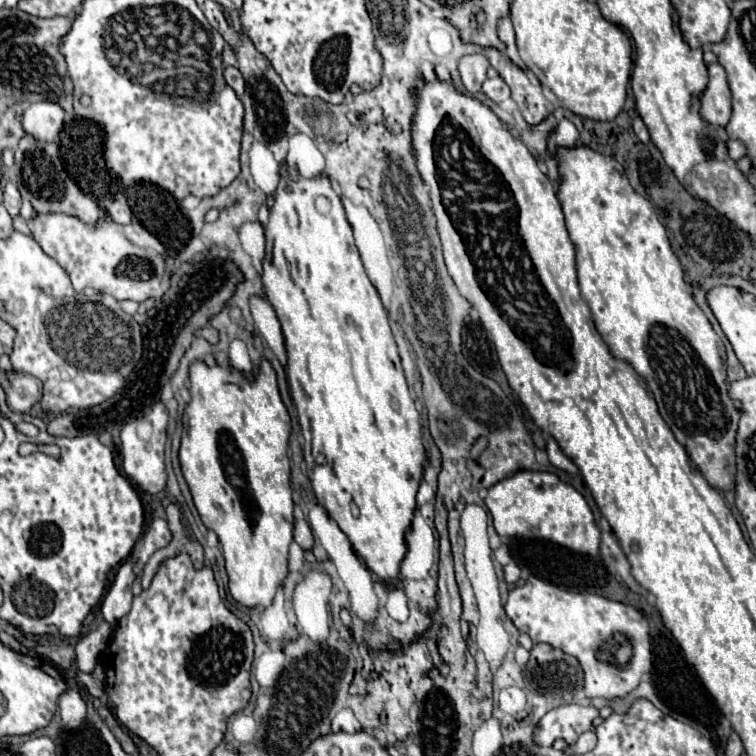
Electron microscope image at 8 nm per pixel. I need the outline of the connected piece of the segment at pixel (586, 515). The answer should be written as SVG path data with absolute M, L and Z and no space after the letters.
M520 470L488 488L486 506L500 536L546 538L580 554L600 554L600 530L584 496L552 472Z

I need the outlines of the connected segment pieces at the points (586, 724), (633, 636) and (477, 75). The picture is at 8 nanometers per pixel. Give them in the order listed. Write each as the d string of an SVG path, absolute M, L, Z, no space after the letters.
M566 704L550 710L534 728L534 740L538 744L550 746L550 740L562 738L568 746L574 746L578 736L592 728L598 710L594 706Z
M530 576L522 586L516 586L506 600L506 614L520 632L526 632L534 644L546 642L552 648L558 648L570 656L576 656L584 670L584 692L588 698L602 696L608 700L620 698L634 690L640 684L640 678L653 670L652 650L650 647L650 626L642 612L634 606L608 600L600 594L590 592L570 592L544 582L536 576Z
M474 54L474 56L464 56L458 64L458 72L460 78L466 86L466 90L470 94L476 94L482 86L482 82L486 80L486 70L488 70L488 60L482 54Z

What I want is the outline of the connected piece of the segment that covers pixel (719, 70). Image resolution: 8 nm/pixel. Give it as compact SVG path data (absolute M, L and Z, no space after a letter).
M710 64L708 66L708 88L704 90L700 102L704 116L708 118L708 112L732 112L732 98L730 98L730 88L726 82L726 72L720 64Z

